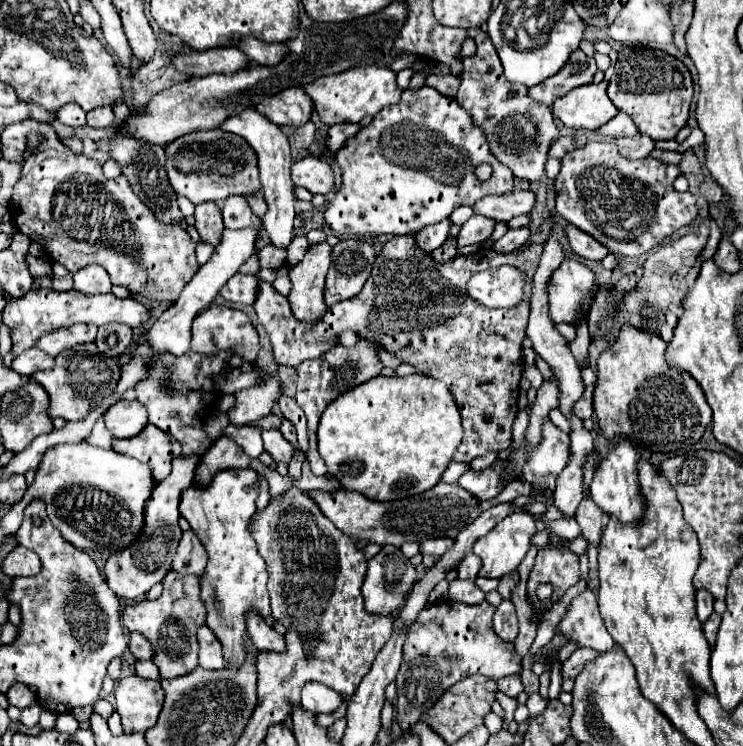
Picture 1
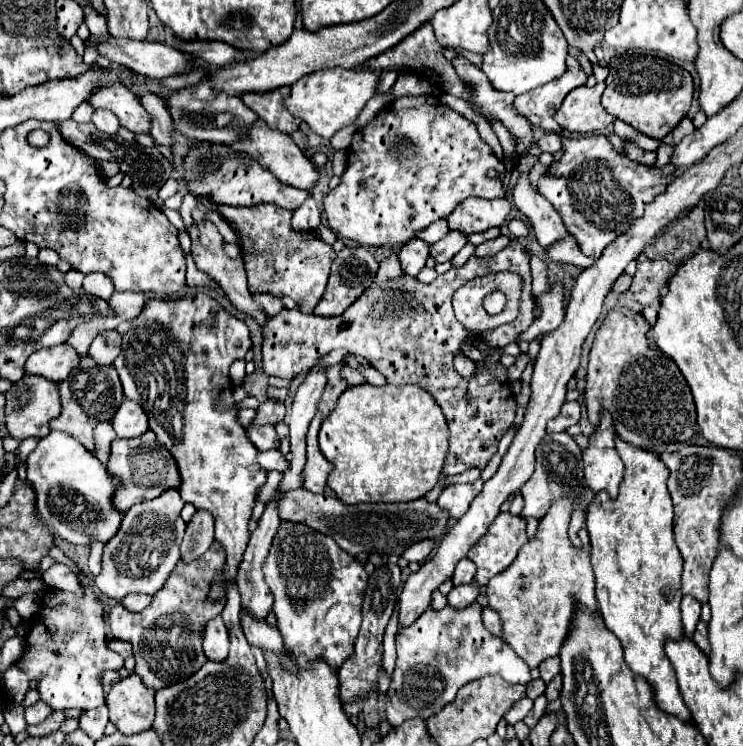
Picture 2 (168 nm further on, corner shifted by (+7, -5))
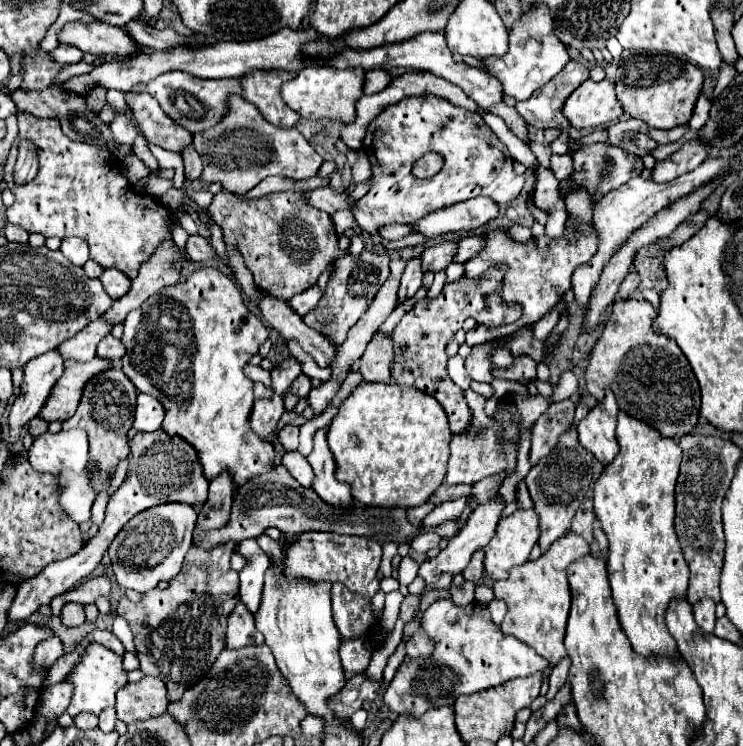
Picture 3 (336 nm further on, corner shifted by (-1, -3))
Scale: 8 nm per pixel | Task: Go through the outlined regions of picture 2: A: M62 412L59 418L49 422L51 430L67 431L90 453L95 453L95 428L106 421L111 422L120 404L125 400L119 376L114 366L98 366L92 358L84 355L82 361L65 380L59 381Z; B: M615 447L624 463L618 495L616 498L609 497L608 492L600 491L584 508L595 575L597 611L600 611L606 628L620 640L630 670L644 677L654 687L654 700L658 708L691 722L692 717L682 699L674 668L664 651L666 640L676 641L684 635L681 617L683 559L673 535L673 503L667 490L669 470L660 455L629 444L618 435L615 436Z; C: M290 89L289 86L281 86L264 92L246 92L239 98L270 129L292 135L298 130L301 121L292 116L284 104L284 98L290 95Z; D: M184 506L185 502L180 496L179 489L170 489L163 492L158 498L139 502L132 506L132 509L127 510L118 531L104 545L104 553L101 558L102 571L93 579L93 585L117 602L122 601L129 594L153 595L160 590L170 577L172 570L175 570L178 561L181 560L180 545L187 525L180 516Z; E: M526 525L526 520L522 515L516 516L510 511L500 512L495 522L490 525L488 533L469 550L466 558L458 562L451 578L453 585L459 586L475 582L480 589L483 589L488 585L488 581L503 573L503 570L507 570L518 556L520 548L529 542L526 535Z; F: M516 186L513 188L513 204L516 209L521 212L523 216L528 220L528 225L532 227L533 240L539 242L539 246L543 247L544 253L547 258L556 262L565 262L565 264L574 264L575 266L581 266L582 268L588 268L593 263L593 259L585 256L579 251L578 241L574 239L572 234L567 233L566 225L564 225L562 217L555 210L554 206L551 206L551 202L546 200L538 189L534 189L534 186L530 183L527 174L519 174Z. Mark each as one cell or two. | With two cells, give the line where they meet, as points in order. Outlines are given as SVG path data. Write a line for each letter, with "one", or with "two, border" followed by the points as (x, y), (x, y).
A: one
B: one
C: one
D: one
E: two, border (466, 557), (476, 566), (476, 571), (473, 575), (474, 581)
F: two, border (566, 232), (553, 244), (543, 247)

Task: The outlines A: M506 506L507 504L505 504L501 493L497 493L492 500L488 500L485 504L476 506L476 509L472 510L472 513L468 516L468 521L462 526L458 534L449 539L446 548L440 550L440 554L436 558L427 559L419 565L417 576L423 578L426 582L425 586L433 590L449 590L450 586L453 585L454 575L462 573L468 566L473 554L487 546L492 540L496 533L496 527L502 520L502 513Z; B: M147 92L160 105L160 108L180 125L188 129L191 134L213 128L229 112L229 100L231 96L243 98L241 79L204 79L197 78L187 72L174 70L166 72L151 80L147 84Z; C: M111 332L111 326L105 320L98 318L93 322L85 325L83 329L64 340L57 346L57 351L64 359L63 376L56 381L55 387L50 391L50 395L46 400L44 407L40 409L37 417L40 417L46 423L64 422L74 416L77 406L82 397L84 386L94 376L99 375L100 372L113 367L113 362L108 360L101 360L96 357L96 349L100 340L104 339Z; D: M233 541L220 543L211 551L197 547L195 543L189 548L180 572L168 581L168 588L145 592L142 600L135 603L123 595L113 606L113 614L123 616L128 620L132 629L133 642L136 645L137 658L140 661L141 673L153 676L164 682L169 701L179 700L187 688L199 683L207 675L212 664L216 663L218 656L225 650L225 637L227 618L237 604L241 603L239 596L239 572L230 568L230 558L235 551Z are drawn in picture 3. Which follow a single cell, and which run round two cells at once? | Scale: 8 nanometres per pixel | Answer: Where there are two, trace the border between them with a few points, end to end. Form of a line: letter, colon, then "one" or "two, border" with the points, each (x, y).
A: one
B: one
C: two, border (95, 357), (88, 361), (64, 360)
D: one

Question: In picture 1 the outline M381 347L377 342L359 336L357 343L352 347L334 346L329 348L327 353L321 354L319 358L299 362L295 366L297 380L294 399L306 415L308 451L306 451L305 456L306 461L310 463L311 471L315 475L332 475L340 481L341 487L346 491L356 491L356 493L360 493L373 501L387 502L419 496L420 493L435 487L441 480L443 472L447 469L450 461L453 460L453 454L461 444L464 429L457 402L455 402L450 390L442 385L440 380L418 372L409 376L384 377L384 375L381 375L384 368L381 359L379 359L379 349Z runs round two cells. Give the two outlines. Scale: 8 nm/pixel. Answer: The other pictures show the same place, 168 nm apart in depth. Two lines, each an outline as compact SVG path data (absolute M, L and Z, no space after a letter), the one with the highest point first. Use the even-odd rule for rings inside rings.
M359 336L357 343L352 347L334 346L329 348L327 353L321 354L319 358L299 362L295 366L297 380L294 399L306 415L308 451L306 451L305 456L315 475L328 474L327 465L320 457L317 446L317 429L323 411L339 395L381 375L384 368L381 359L379 359L381 347L377 342Z
M418 372L409 376L384 377L384 375L379 375L339 395L335 401L326 407L318 424L317 446L320 457L323 458L323 461L327 465L328 475L332 475L332 477L338 479L343 489L346 489L346 491L356 491L356 493L360 493L373 501L387 502L419 496L420 493L424 493L435 487L439 483L439 480L441 480L443 472L447 469L450 461L453 460L453 454L456 452L457 447L461 444L463 431L461 413L459 412L459 407L457 407L457 402L455 402L450 390L442 385L440 380L428 375L419 374Z

